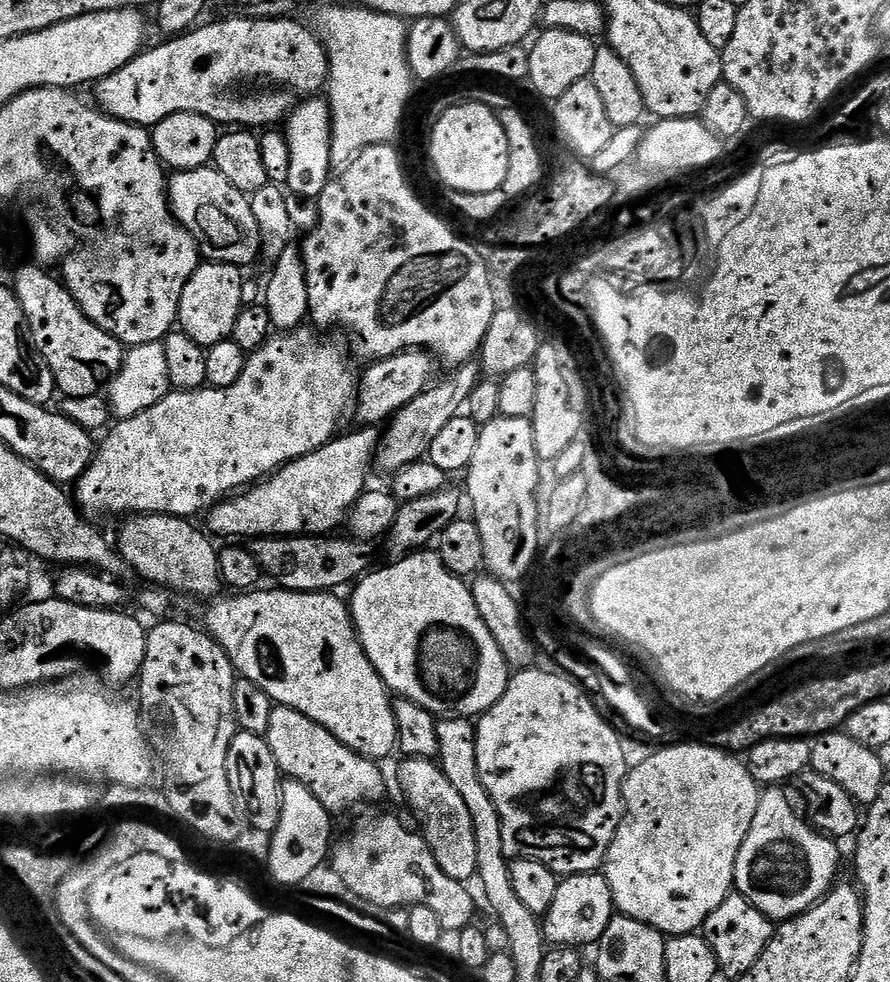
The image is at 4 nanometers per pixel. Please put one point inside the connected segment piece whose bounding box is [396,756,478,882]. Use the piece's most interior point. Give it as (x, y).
(448, 829)

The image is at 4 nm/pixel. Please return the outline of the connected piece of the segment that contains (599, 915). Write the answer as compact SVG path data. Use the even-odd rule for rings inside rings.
M584 872L581 876L565 876L560 880L554 906L543 917L544 939L549 945L579 949L580 944L595 945L602 938L614 915L612 891L603 875Z

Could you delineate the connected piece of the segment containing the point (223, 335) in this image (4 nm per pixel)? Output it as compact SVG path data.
M204 262L194 270L190 282L186 282L186 290L182 290L178 328L194 338L198 346L207 350L231 337L234 322L238 322L238 314L246 304L244 276L240 272L243 271L235 264Z

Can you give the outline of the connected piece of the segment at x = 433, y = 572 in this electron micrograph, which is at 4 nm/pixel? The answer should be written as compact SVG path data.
M421 550L397 560L400 561L390 565L389 568L378 569L379 567L377 567L361 576L355 587L351 589L351 591L353 590L352 600L350 599L352 621L356 623L356 632L360 636L360 641L370 658L370 662L376 668L376 673L384 679L384 685L397 697L422 706L437 718L479 718L483 716L485 712L490 711L496 705L498 698L502 698L510 679L510 665L508 659L502 654L498 642L494 642L494 634L486 626L486 622L482 622L482 618L478 614L478 606L472 597L471 587L461 577L446 570L439 551Z

